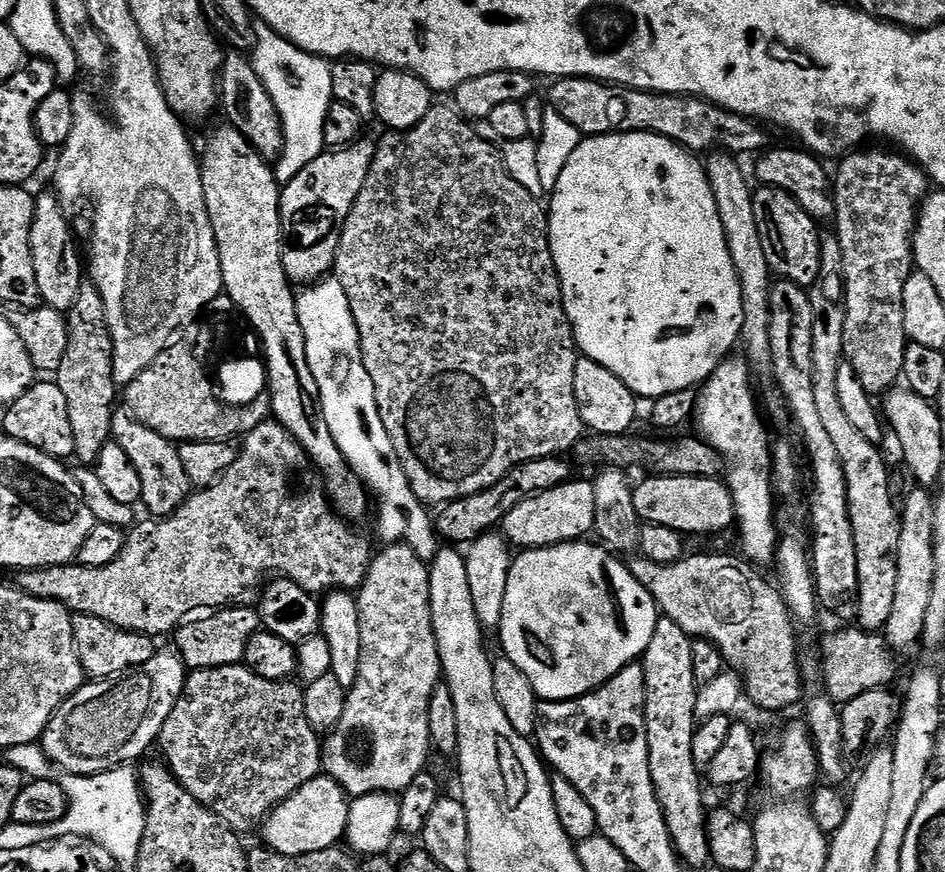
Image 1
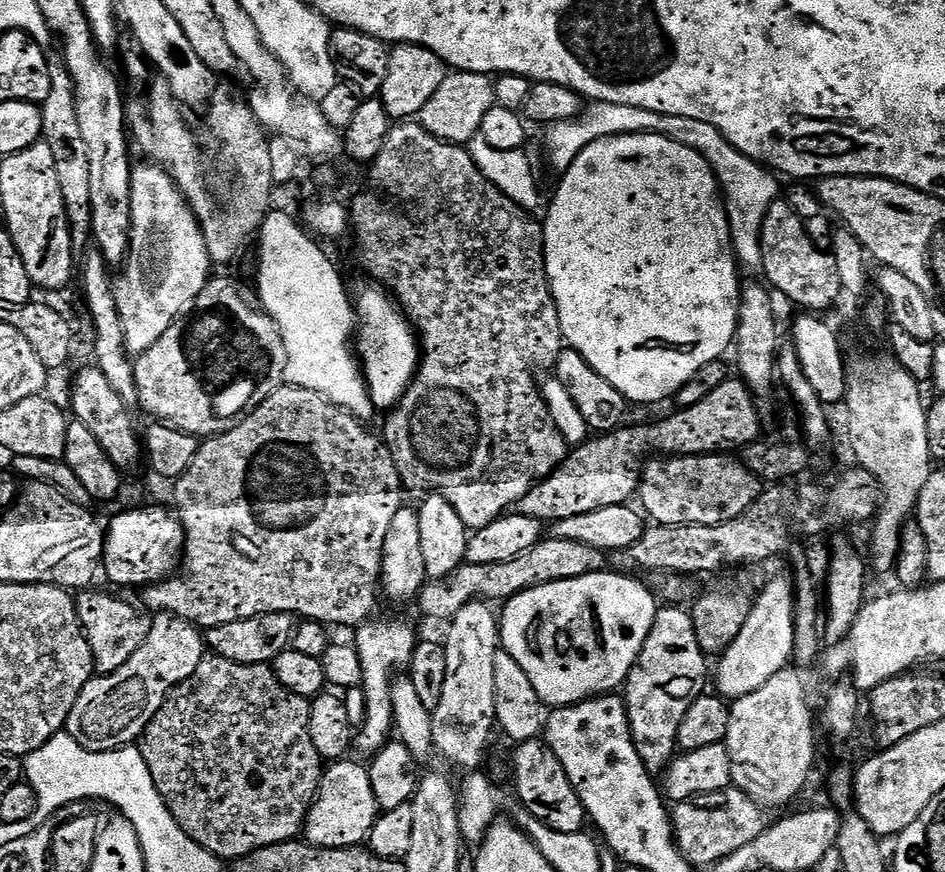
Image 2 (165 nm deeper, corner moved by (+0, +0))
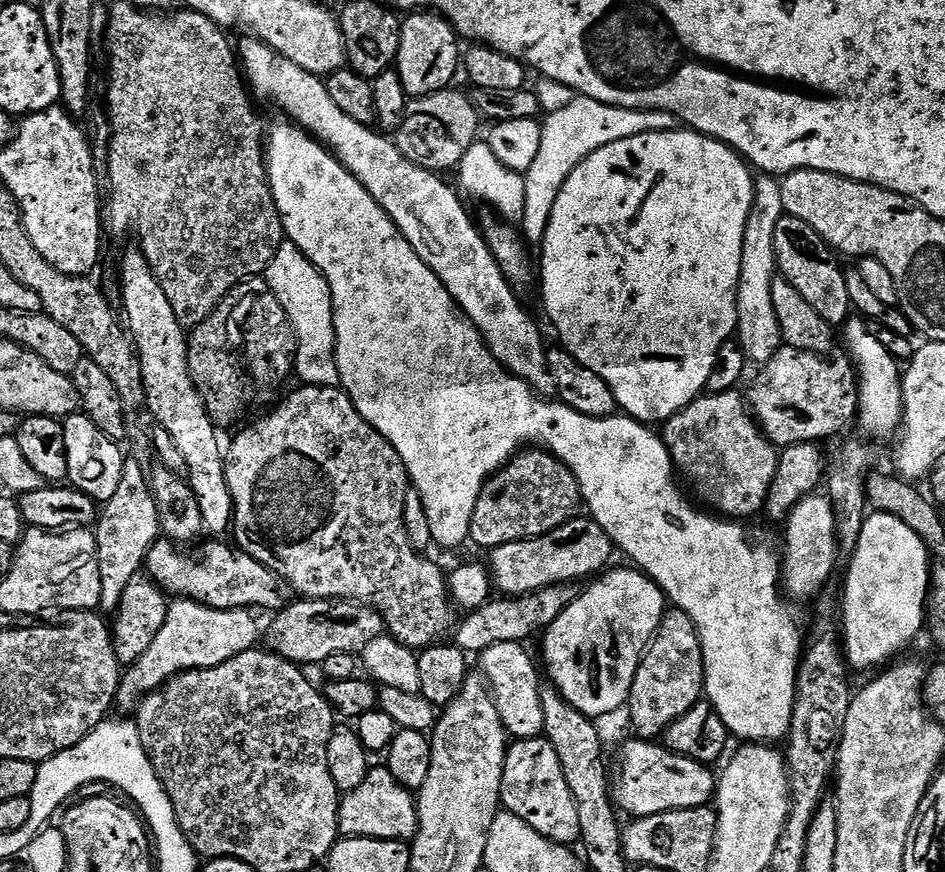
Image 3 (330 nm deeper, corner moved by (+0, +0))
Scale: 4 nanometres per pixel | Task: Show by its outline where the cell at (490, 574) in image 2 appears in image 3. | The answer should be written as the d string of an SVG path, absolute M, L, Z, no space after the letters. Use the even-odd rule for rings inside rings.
M339 386L298 388L297 392L292 392L285 398L284 404L278 405L269 416L262 417L253 428L238 433L229 448L227 445L222 479L227 495L232 495L232 504L236 507L236 513L232 516L232 524L236 527L235 543L241 548L250 548L249 554L279 576L289 589L292 587L297 592L295 594L297 597L309 600L358 600L362 604L371 604L384 619L387 635L413 650L423 650L443 641L445 639L443 636L447 632L449 635L454 624L454 619L452 620L454 604L450 599L445 569L440 569L434 561L424 557L427 555L413 548L406 534L404 503L406 494L410 491L410 481L402 458L394 450L394 446L390 446L390 442L386 442L386 438L382 438L382 434L371 428L362 418L362 414L358 414L354 402L343 388Z

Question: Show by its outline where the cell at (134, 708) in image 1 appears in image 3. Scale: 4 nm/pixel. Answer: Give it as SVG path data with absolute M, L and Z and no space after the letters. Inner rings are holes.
M173 599L168 606L166 622L162 630L158 630L158 638L150 642L150 650L123 673L115 707L129 714L135 713L144 697L168 683L173 676L195 672L198 668L213 668L238 654L253 651L257 647L256 620L251 615L255 616L242 608L218 610L193 600Z

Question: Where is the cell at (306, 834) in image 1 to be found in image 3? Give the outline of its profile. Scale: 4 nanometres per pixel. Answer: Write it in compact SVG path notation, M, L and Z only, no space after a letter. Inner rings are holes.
M385 765L371 767L360 786L341 797L339 828L343 837L370 837L375 840L415 839L419 828L419 809L415 795L401 786Z

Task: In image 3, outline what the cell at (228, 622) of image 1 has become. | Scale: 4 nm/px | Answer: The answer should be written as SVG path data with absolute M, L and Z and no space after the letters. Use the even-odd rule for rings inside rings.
M300 598L279 609L272 620L271 651L297 666L323 665L331 655L360 654L379 636L385 635L384 619L377 608L358 600L309 600Z

